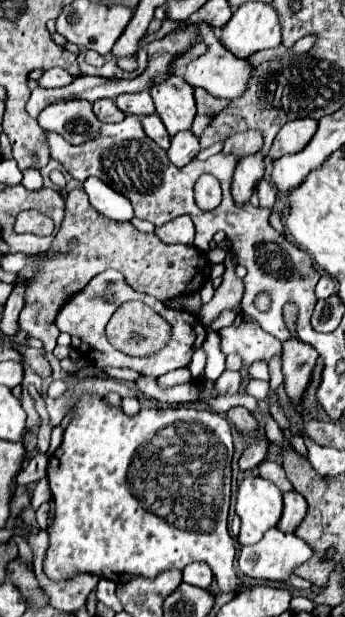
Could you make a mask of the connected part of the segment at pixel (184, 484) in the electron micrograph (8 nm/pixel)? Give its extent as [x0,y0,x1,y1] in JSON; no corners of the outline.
[44,392,244,594]

